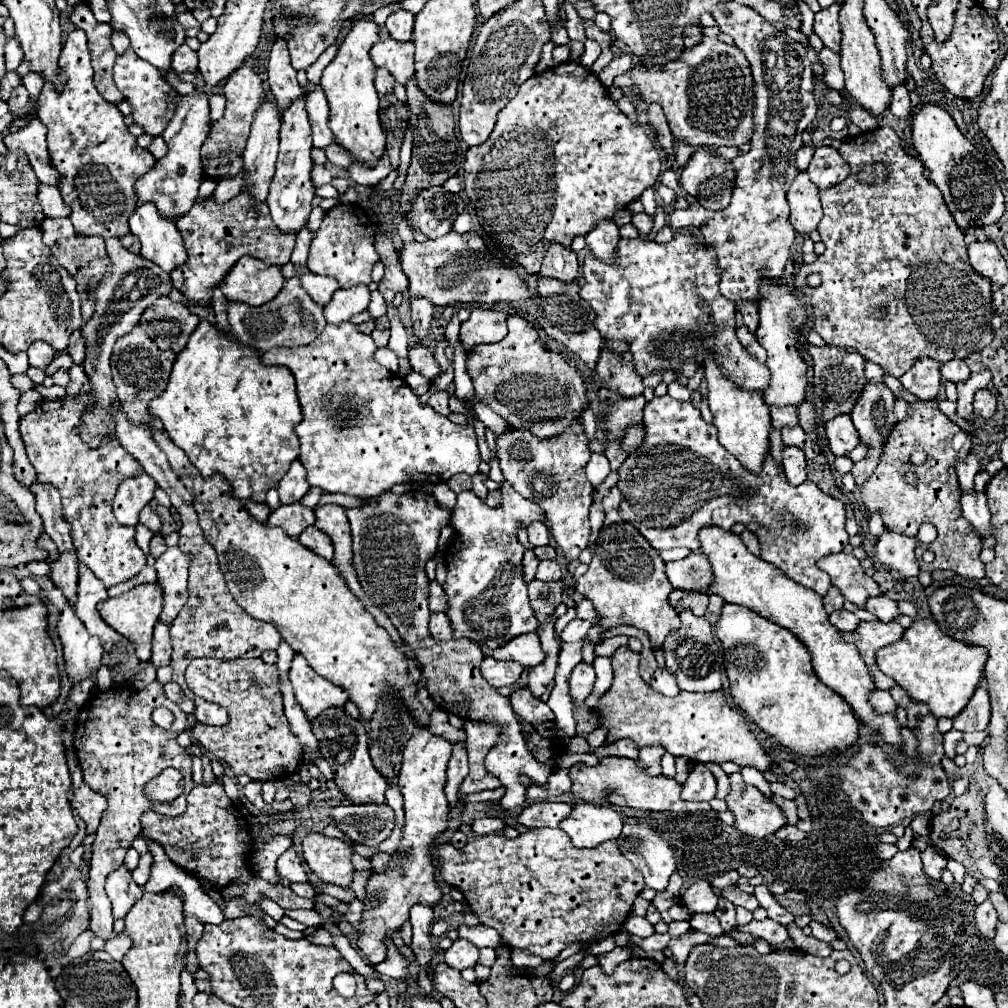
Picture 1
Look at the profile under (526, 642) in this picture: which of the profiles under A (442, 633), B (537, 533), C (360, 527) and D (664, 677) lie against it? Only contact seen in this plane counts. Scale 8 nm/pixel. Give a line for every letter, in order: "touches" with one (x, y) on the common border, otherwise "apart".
A: apart
B: apart
C: touches (481, 651)
D: apart

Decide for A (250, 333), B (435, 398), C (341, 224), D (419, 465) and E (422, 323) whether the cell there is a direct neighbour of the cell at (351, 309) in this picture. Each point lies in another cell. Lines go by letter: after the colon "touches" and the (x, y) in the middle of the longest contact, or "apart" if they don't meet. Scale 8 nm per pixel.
A: touches (323, 315)
B: apart
C: touches (353, 287)
D: touches (338, 323)
E: apart

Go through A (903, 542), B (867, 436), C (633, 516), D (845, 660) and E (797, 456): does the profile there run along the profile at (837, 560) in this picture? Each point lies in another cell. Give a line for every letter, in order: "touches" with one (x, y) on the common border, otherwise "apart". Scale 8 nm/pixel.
A: apart
B: apart
C: touches (822, 569)
D: apart
E: apart

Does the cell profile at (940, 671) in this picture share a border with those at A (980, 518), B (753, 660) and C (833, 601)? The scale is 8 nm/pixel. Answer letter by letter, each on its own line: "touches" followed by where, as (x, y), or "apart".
A: apart
B: apart
C: apart

